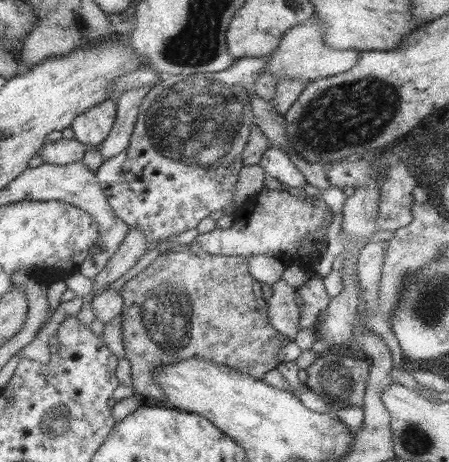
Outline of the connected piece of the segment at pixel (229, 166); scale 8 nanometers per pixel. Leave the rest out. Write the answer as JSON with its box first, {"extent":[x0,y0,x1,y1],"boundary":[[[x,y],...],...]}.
{"extent":[94,56,267,243],"boundary":[[[267,56],[261,58],[242,58],[236,59],[232,67],[225,68],[221,72],[204,72],[188,75],[166,75],[162,80],[159,80],[144,96],[139,107],[137,118],[131,133],[130,142],[128,146],[122,151],[112,156],[112,158],[106,158],[102,164],[94,171],[94,177],[105,195],[108,206],[113,210],[113,213],[129,227],[138,228],[140,232],[144,232],[146,240],[149,243],[151,240],[166,241],[169,236],[178,235],[190,228],[196,228],[196,224],[204,217],[210,216],[210,212],[224,210],[224,208],[230,205],[232,194],[234,194],[234,188],[236,180],[238,179],[238,173],[243,167],[240,154],[242,154],[242,148],[246,144],[248,137],[248,131],[250,125],[253,123],[250,104],[250,96],[254,95],[253,81],[265,72],[263,66],[267,62]]]}

